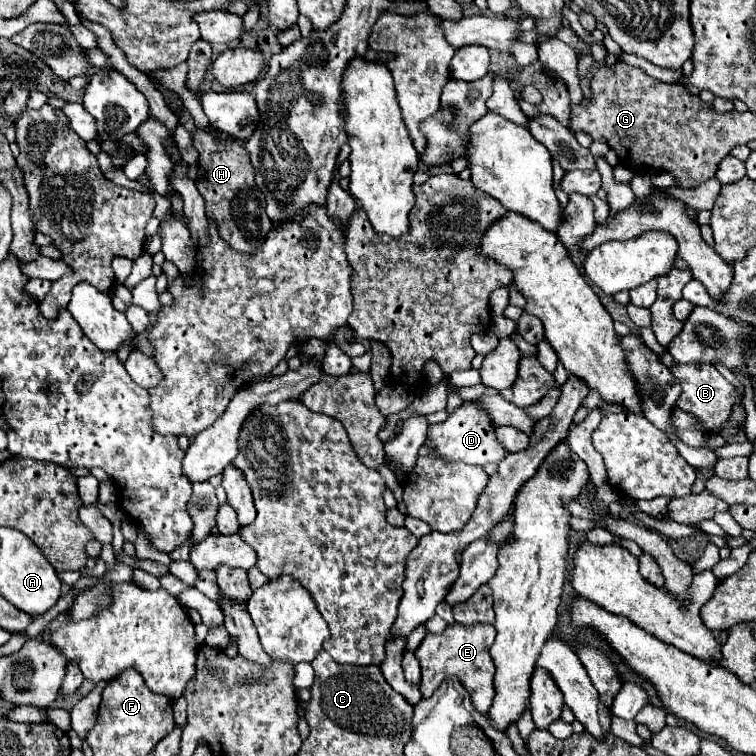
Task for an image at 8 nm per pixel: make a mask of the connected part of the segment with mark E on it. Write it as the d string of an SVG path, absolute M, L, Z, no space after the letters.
M471 624L471 626L447 626L441 634L427 634L421 646L415 650L417 660L421 662L423 670L423 682L421 682L421 694L423 698L433 696L433 692L451 676L457 676L465 688L471 692L471 698L475 702L475 708L485 714L485 710L491 708L495 698L495 662L489 654L491 644L495 642L497 630L489 624Z

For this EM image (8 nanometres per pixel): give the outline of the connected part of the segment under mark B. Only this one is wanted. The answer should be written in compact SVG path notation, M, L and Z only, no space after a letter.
M675 364L675 370L671 370L671 372L681 382L681 388L683 388L683 392L677 400L677 406L699 416L701 430L711 432L717 426L725 424L731 414L731 406L743 403L743 396L737 396L735 388L717 372L715 366L705 366L705 364L703 366L679 366L679 364Z

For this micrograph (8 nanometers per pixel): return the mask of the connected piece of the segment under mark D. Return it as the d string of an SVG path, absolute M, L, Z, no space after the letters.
M465 402L455 412L451 412L445 422L431 424L427 432L427 440L419 448L419 456L439 456L447 462L467 462L467 464L479 464L479 466L485 466L489 462L497 464L505 454L507 450L499 446L493 432L493 424L487 418L487 414L469 402Z

